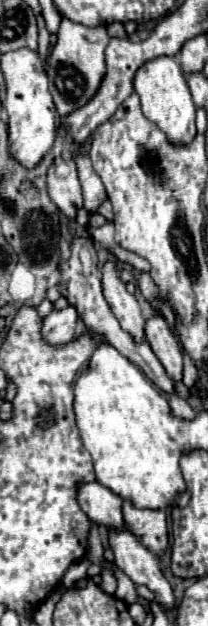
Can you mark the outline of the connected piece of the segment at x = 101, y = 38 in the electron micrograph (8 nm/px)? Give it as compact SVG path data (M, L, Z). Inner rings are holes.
M62 16L56 36L58 36L58 40L48 56L48 62L46 62L46 74L50 80L50 94L54 98L58 114L68 116L70 112L84 106L98 90L102 76L106 72L104 50L106 50L110 38L108 38L104 26L88 28L78 22L72 22L66 16Z

